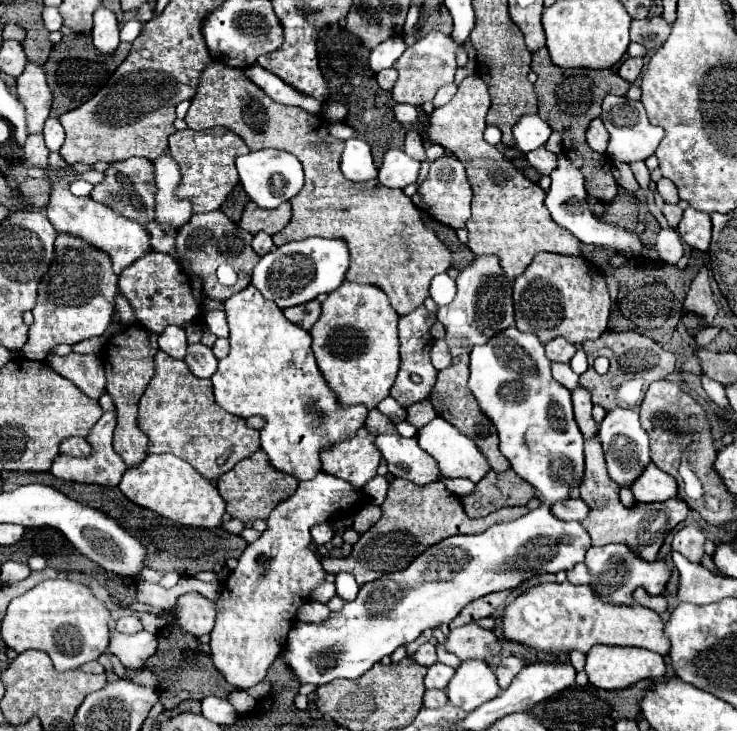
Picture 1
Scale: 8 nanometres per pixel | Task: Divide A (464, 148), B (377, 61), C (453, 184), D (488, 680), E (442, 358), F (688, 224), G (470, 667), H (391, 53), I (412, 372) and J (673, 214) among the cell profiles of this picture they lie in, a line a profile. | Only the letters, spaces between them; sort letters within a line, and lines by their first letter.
A
B H
C
D G
E
F
I
J

